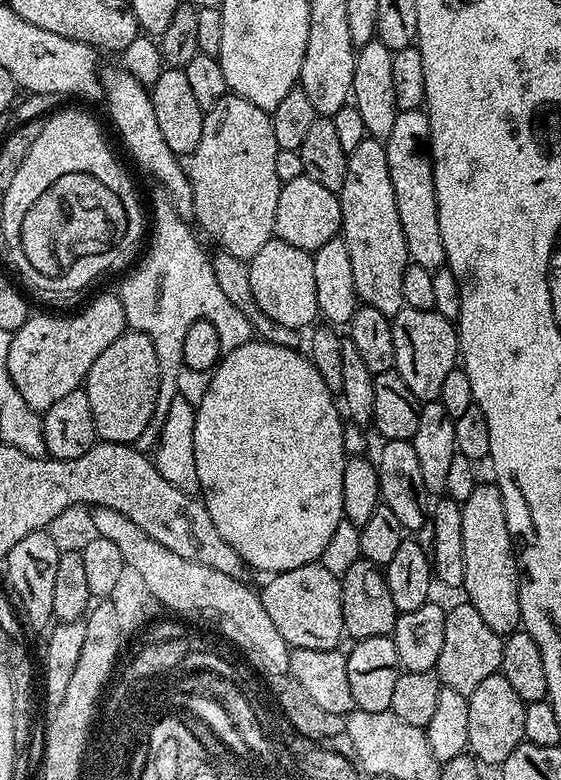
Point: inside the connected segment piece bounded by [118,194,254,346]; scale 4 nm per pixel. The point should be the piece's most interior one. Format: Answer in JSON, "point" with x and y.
{"point":[174,286]}

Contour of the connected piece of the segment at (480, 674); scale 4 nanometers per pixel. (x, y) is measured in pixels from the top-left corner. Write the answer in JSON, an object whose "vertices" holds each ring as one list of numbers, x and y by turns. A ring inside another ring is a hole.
{"vertices":[[461,602,452,609,449,607,444,617,446,630,442,634,442,654,438,654,434,671,443,687,458,690,458,694,469,697,474,690,478,690,485,678,499,673,504,642,497,632,486,626,486,622,482,622,478,610,474,610,472,604]]}

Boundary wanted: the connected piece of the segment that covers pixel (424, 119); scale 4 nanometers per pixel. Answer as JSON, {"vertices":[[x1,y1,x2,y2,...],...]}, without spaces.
{"vertices":[[420,108,397,111,394,130,390,130,384,149,386,162,390,166,390,182,394,182,394,202,398,202,398,222,402,222,409,261,435,272,437,268,445,267,446,246,442,246,442,230,438,230,438,198,432,169,431,138,427,111]]}

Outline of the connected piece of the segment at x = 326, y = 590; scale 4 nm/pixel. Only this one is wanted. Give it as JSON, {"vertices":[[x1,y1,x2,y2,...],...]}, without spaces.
{"vertices":[[307,564,294,570,275,573,272,580,258,595,266,614,274,621,278,634,286,638,289,649,337,650,340,639,345,639,342,622,342,586,341,577,330,574,326,566]]}

